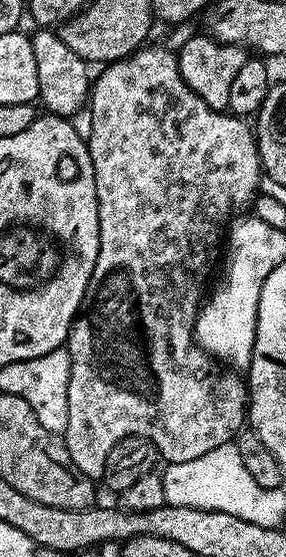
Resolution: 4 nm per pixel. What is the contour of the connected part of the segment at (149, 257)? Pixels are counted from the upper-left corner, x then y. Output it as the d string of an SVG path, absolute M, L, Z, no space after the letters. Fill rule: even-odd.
M144 46L132 52L125 60L115 60L106 65L99 77L93 80L89 93L89 111L91 113L91 134L86 137L87 149L91 151L91 161L95 171L95 189L99 203L99 253L89 278L83 307L75 321L71 323L71 333L67 336L66 349L71 355L71 373L69 374L69 422L65 439L72 466L82 476L90 480L102 481L105 458L117 442L130 436L144 436L155 443L164 461L176 464L201 458L217 446L230 444L238 437L249 412L249 388L244 377L235 370L214 372L212 357L208 356L195 343L195 318L205 300L203 287L215 268L215 259L220 259L221 248L215 245L219 231L236 214L242 213L247 203L254 198L261 188L261 169L259 166L259 148L255 145L255 134L252 125L246 119L228 114L223 110L209 107L201 97L181 78L179 57L174 51L164 46L151 48Z

